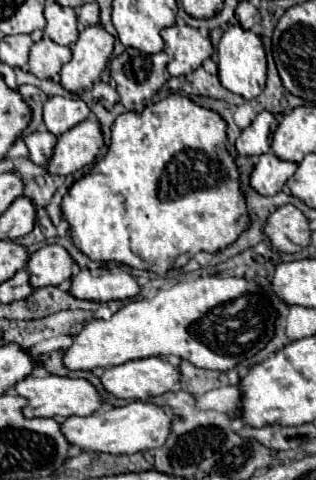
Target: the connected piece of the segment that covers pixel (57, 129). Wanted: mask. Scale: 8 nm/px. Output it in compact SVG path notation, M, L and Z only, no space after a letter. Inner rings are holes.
M53 96L43 104L43 124L55 136L61 136L69 128L83 122L87 114L89 114L89 108L79 98L67 100L61 96Z

